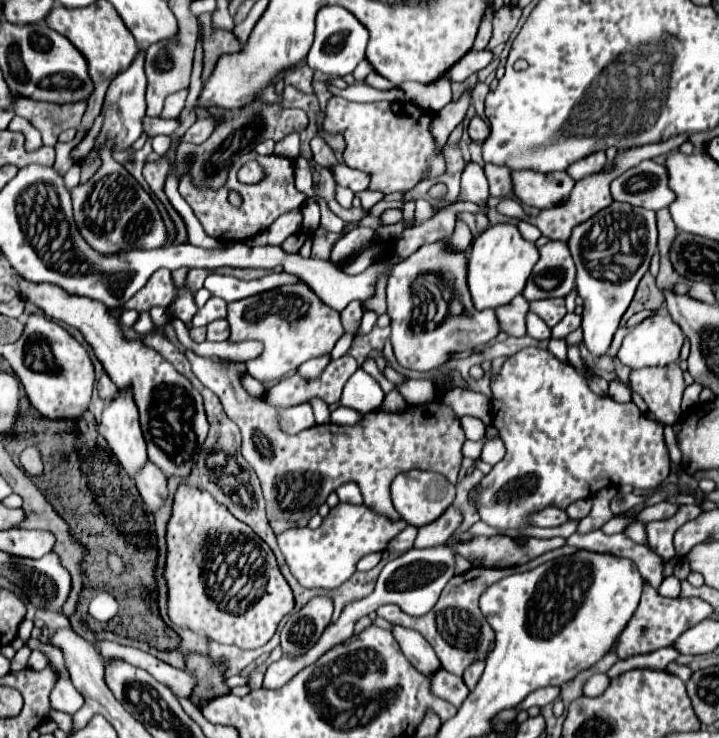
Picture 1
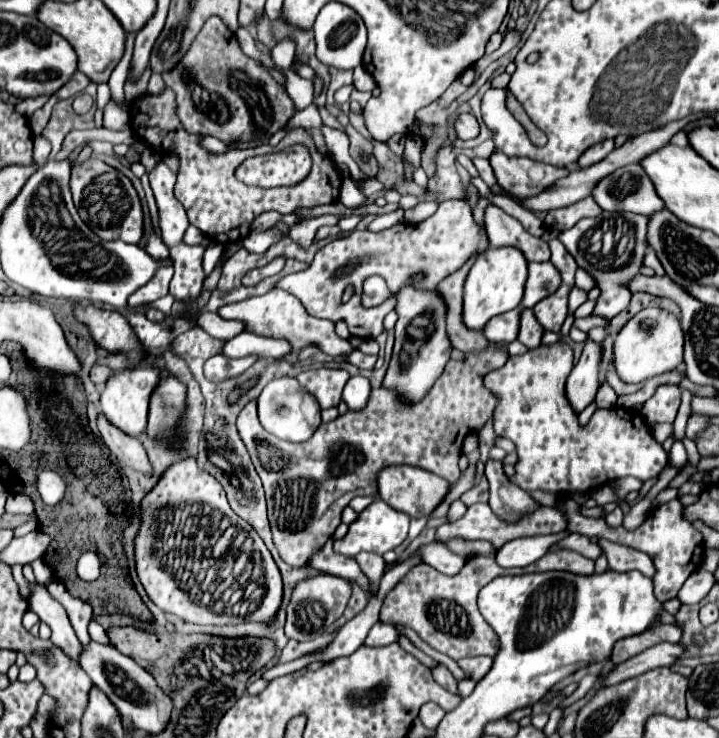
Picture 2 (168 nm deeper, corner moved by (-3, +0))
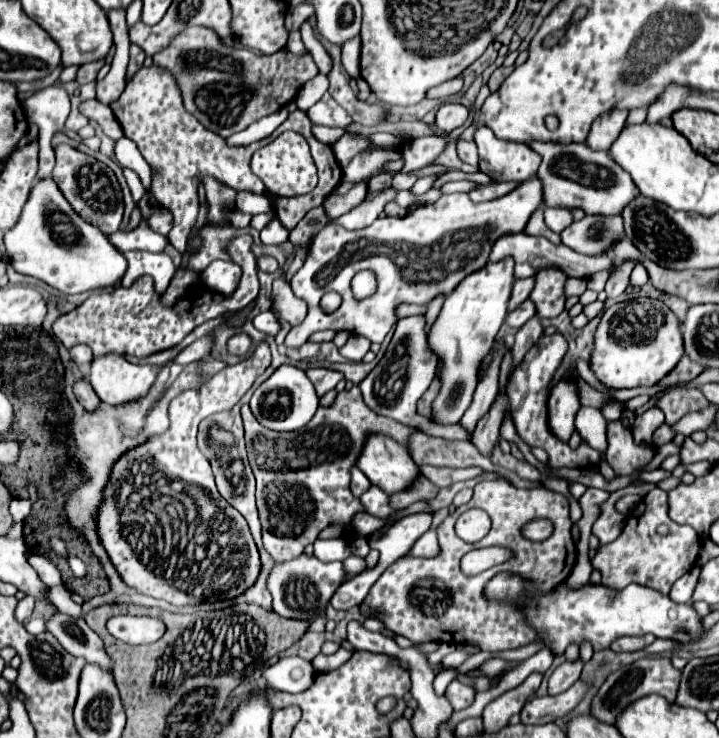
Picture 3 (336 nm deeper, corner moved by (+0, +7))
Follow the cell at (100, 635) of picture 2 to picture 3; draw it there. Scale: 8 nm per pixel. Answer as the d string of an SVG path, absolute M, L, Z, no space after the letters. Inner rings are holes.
M64 585L48 587L46 594L48 594L48 598L60 612L72 618L81 617L81 605L71 600L70 591Z

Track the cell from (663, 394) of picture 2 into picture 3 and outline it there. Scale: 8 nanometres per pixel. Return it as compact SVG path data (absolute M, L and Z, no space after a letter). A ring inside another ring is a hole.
M652 406L644 414L634 416L634 424L632 424L634 438L638 438L638 442L642 442L642 440L650 442L654 430L662 424L664 424L664 412L658 406Z

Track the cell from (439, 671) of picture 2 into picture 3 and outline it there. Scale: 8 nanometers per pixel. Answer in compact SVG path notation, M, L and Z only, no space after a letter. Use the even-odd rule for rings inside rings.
M452 680L448 684L444 696L450 700L450 704L452 704L454 710L462 710L462 708L468 708L474 702L474 694L476 692L470 686L466 686L466 684L458 682L458 680Z

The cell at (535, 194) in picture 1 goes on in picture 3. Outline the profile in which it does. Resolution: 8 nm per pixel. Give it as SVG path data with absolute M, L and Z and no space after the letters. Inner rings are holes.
M488 126L476 130L474 142L480 154L480 170L494 182L524 182L534 178L542 162L542 156L538 156L528 144L500 140Z

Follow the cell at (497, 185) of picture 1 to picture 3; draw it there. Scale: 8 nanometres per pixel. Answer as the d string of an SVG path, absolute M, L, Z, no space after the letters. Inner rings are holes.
M458 140L458 156L472 166L478 166L478 150L474 146L474 142L466 142L466 140Z

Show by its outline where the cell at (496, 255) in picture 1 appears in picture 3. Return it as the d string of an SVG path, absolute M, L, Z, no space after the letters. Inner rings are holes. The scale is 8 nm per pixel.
M502 258L498 262L488 262L484 268L466 276L454 292L448 294L440 316L436 318L428 342L438 358L444 360L440 372L442 390L434 400L434 422L438 424L456 424L458 418L466 412L472 392L478 384L478 366L482 358L490 352L490 346L500 330L504 316L508 312L508 300L514 284L514 258Z

